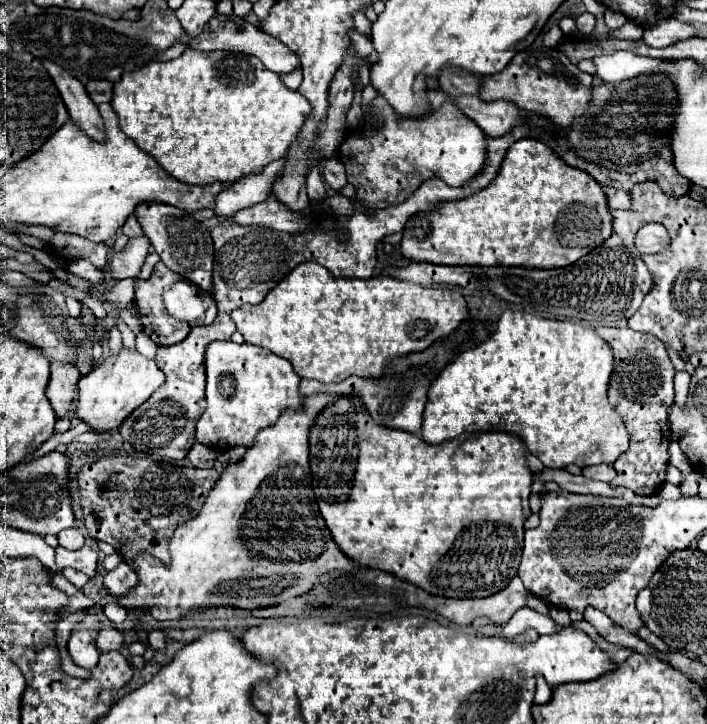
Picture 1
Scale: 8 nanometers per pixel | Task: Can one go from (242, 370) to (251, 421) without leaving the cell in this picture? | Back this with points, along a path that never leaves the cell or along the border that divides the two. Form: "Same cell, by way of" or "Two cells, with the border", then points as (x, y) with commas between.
Same cell, by way of (248, 395)

